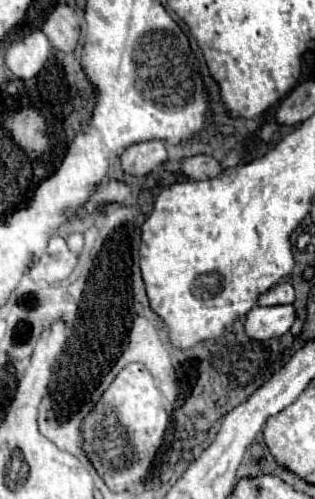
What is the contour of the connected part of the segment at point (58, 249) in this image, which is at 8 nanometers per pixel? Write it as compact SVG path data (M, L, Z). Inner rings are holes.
M54 237L48 243L46 253L32 263L32 267L28 269L28 275L32 281L56 283L66 279L74 267L76 267L76 255L70 253L64 239L60 241L60 237Z

